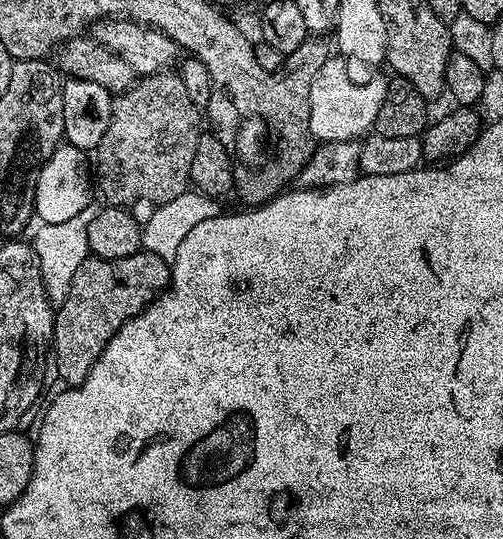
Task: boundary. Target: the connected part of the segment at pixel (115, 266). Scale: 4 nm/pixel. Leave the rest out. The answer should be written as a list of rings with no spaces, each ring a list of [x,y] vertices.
[[[146,251],[127,255],[127,259],[99,259],[86,255],[83,263],[79,263],[79,271],[75,271],[75,279],[71,279],[71,291],[67,291],[67,299],[56,306],[53,318],[53,335],[51,360],[58,365],[60,384],[65,387],[76,387],[87,379],[91,367],[103,355],[107,343],[135,314],[141,313],[153,301],[157,300],[171,285],[171,265],[168,260]]]

